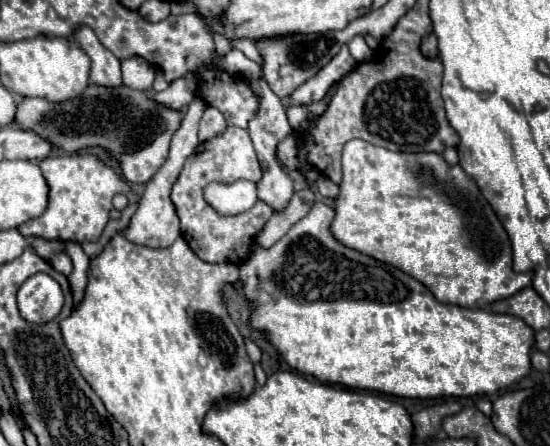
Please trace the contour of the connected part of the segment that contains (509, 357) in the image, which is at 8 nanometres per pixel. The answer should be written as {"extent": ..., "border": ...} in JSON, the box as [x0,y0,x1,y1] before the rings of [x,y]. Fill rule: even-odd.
{"extent":[238,202,534,398],"border":[[[316,202],[312,206],[312,210],[308,212],[308,216],[298,220],[298,224],[294,224],[274,246],[258,248],[256,252],[250,254],[246,264],[240,266],[240,280],[238,282],[242,284],[242,296],[244,296],[248,310],[250,310],[250,326],[252,326],[252,330],[266,336],[266,340],[280,352],[280,356],[288,362],[290,368],[294,368],[300,374],[314,376],[316,380],[326,382],[326,384],[342,384],[342,386],[348,386],[352,390],[374,390],[374,392],[392,394],[392,396],[400,396],[400,398],[494,394],[496,390],[502,390],[502,388],[514,384],[516,380],[524,378],[530,372],[530,352],[534,348],[534,332],[520,318],[514,318],[508,314],[492,314],[486,310],[470,310],[470,308],[462,308],[456,304],[438,302],[424,284],[420,284],[418,280],[414,280],[406,272],[396,270],[392,266],[386,266],[380,260],[374,260],[358,250],[352,250],[352,248],[346,248],[344,244],[340,244],[330,232],[330,224],[334,220],[334,214],[336,212],[332,206],[328,206],[324,202]]]}

